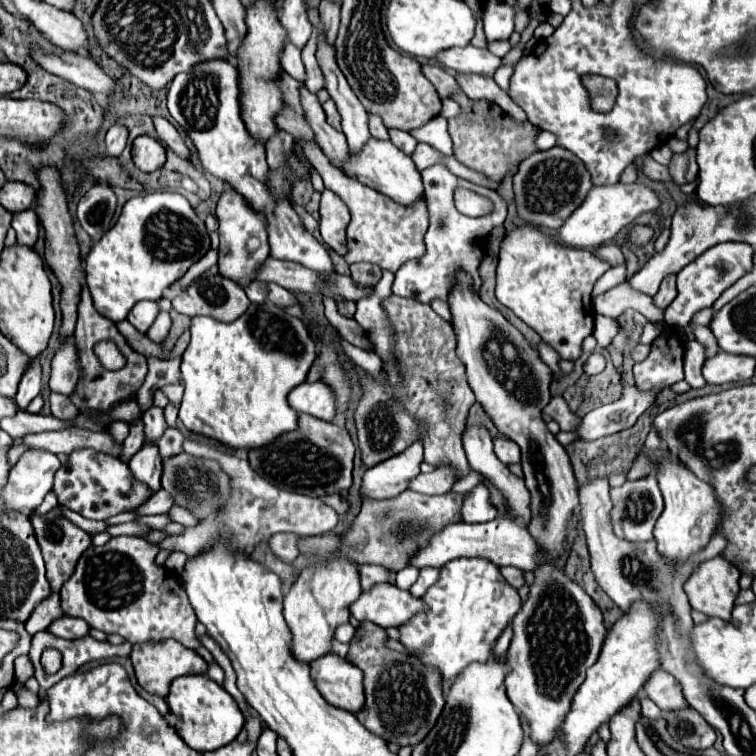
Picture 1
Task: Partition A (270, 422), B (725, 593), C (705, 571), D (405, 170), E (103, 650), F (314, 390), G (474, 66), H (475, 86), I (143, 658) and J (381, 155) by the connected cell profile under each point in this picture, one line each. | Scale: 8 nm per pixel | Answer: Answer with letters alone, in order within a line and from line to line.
A
B C
D J
E
F
G
H
I

